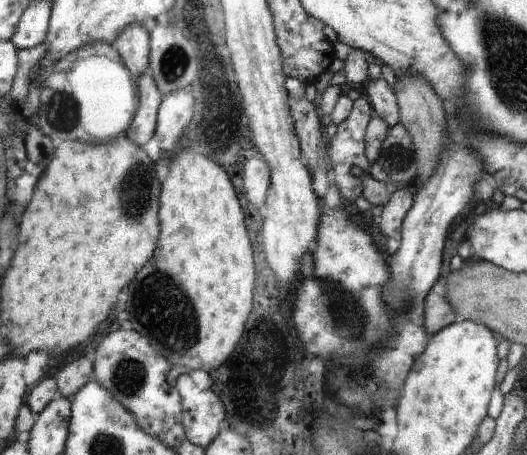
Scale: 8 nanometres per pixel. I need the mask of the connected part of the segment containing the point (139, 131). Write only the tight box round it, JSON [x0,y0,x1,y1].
[128,70,162,146]

